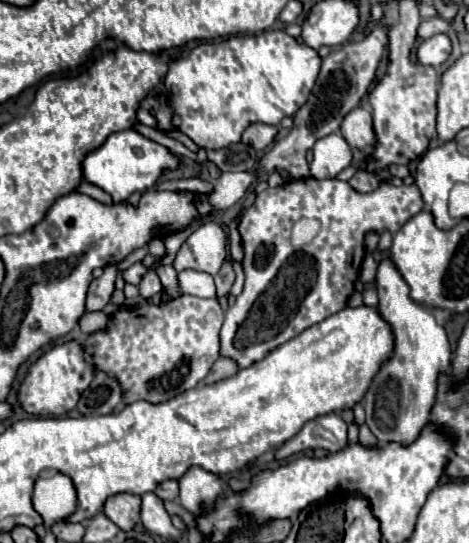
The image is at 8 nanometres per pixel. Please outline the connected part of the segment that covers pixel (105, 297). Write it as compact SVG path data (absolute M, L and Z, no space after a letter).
M107 266L103 276L95 278L91 282L89 294L87 294L87 310L89 312L101 310L109 302L113 290L115 290L115 276L117 276L117 266Z

